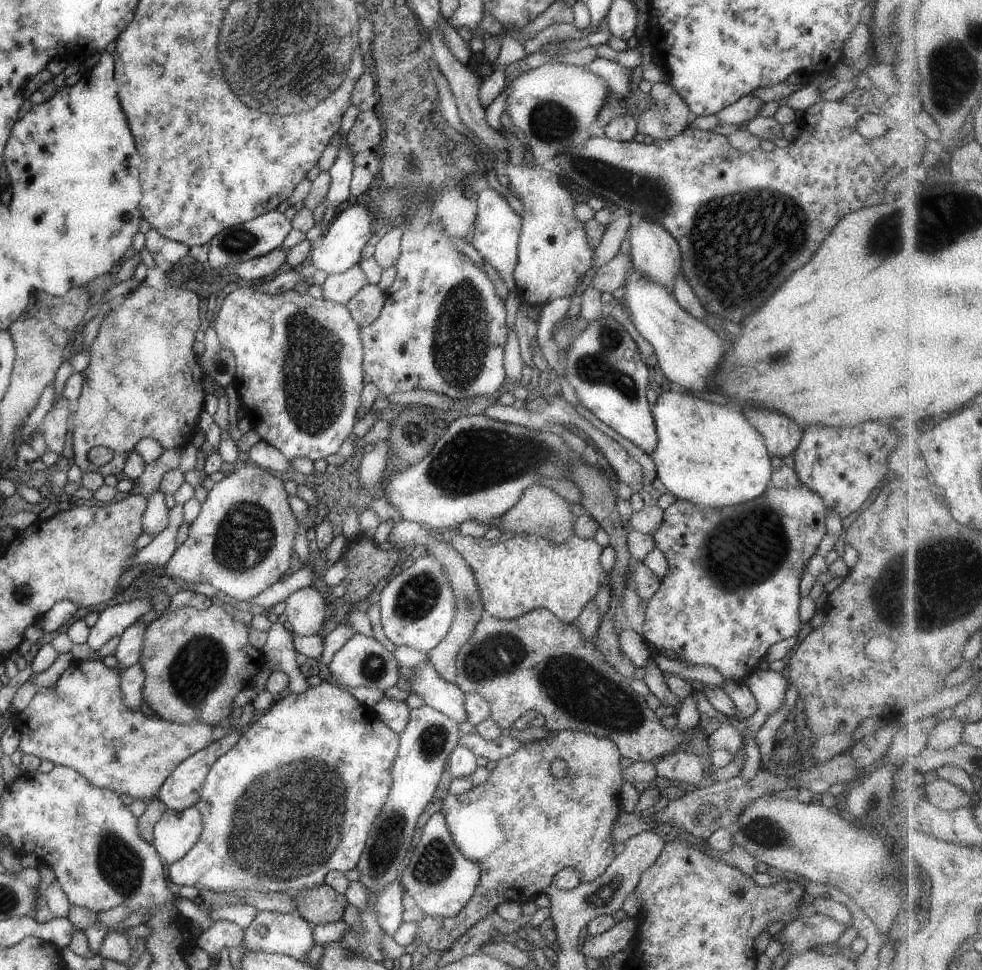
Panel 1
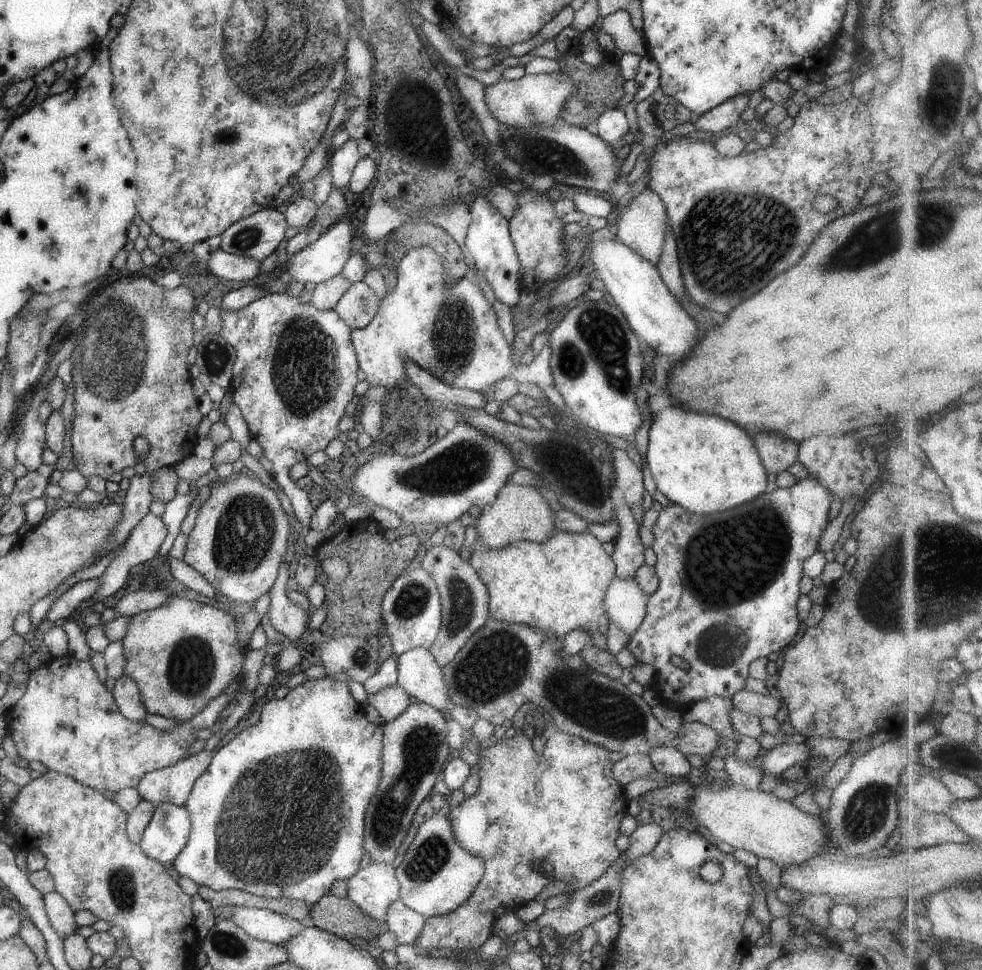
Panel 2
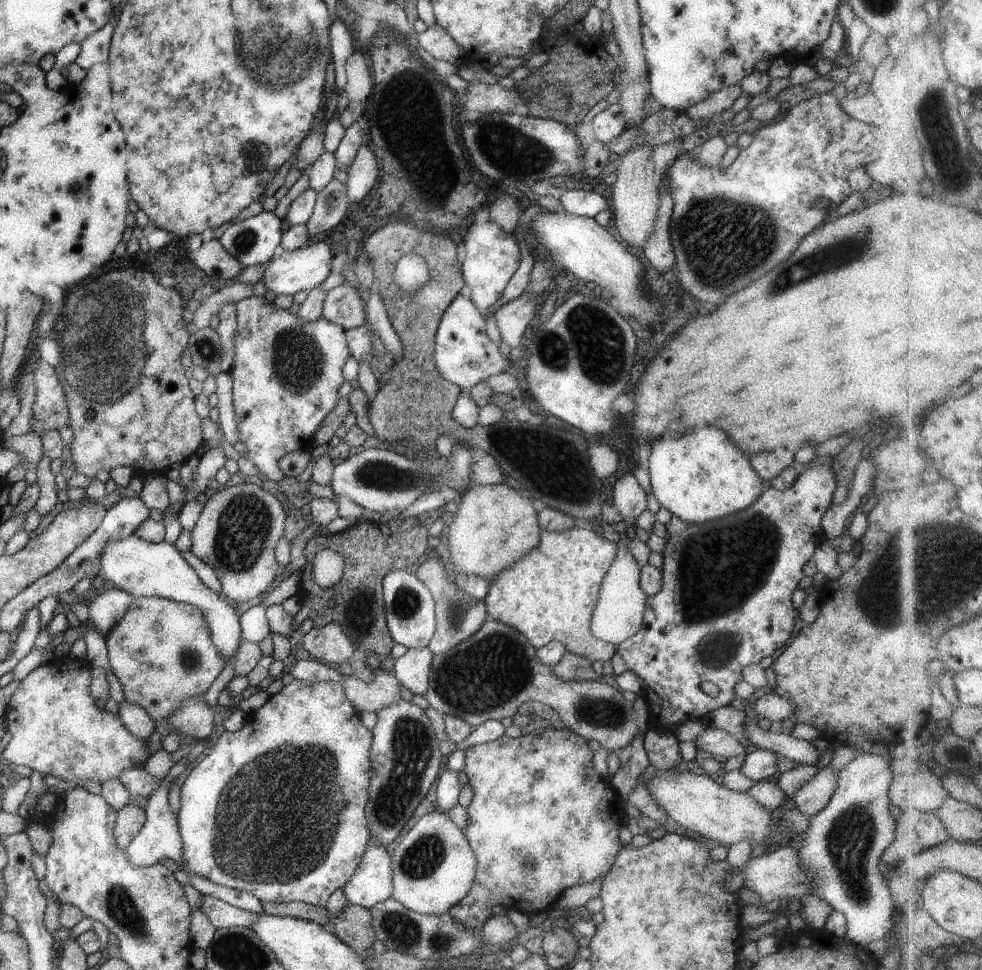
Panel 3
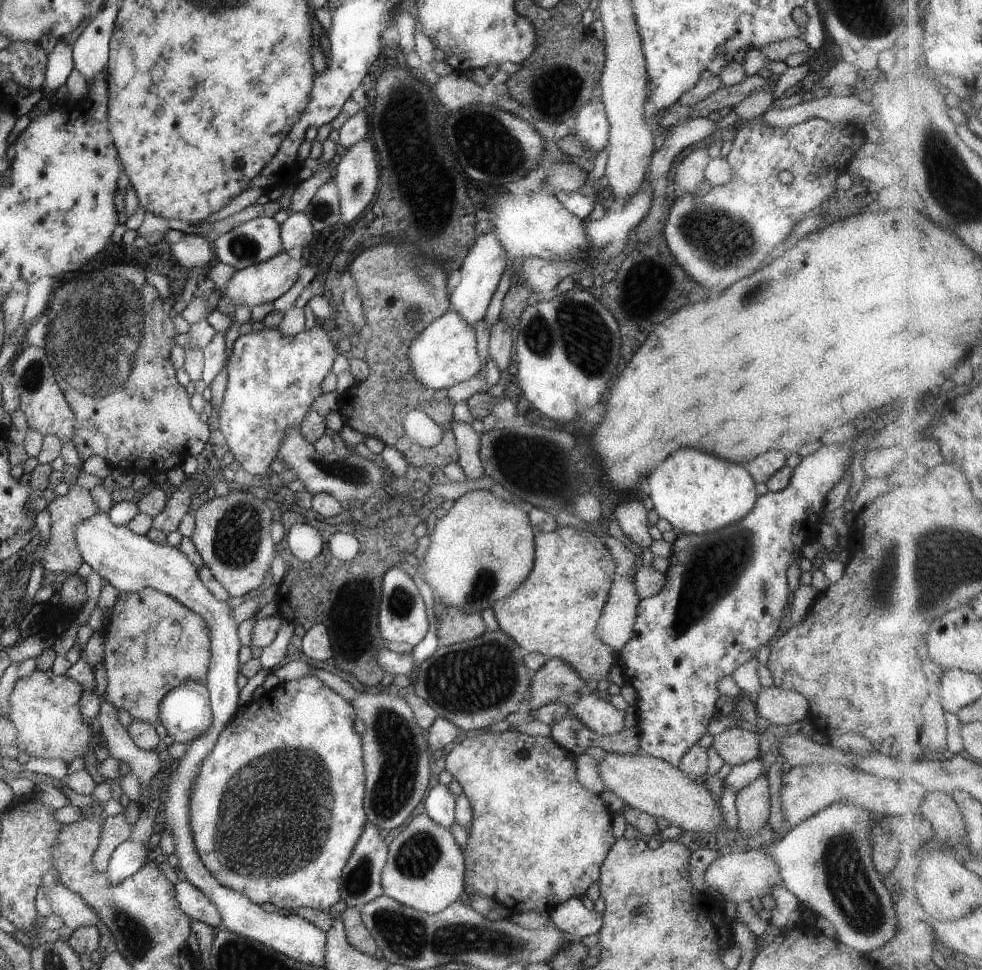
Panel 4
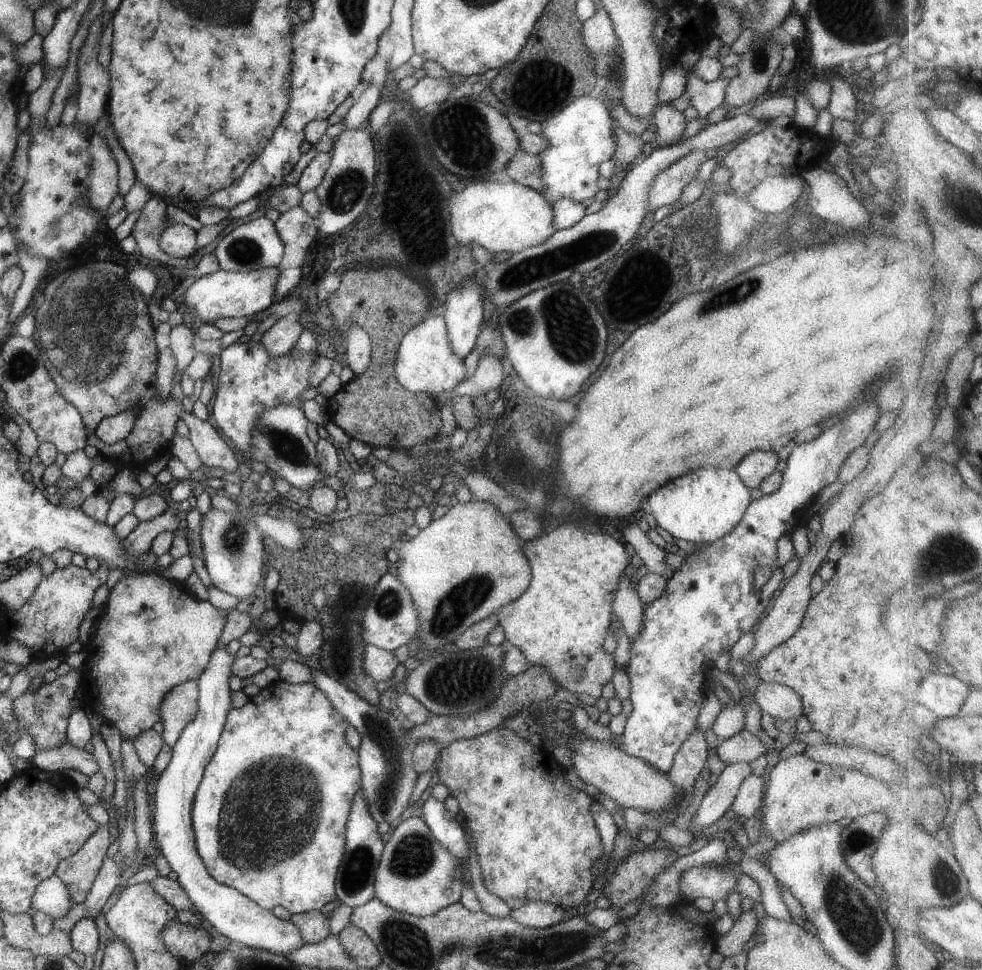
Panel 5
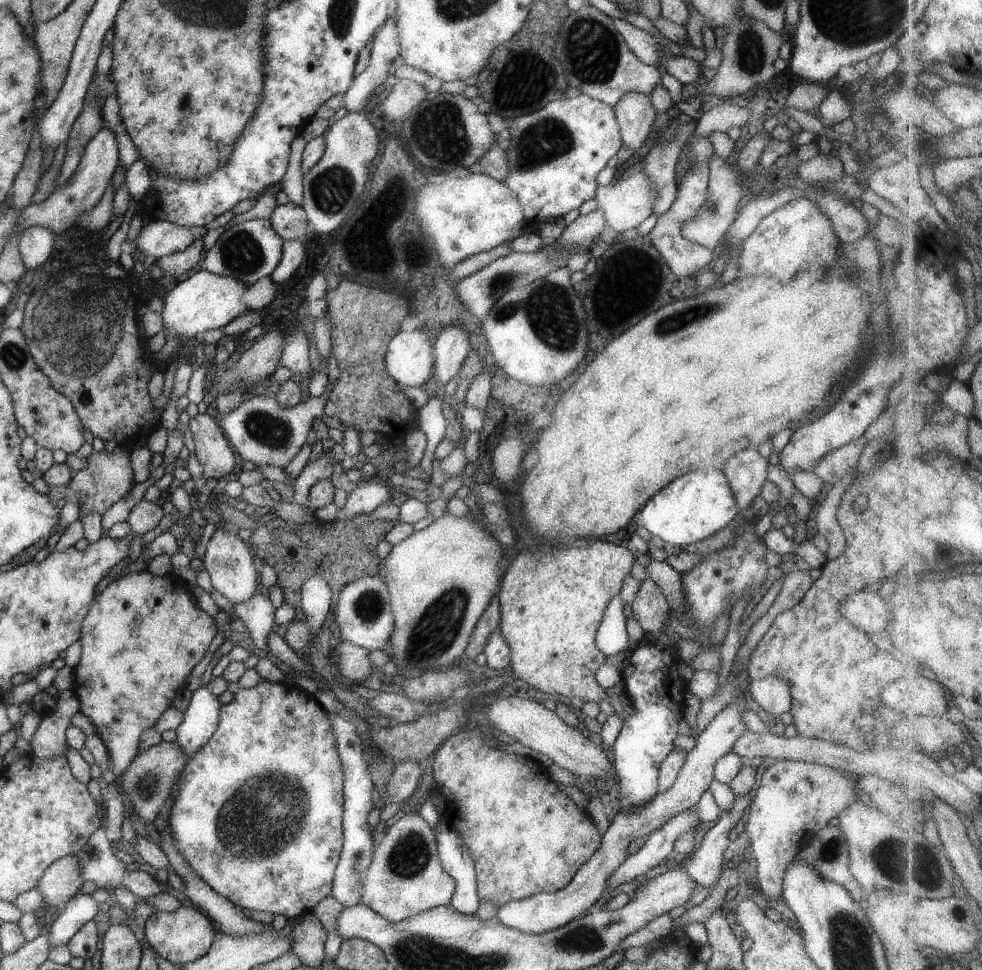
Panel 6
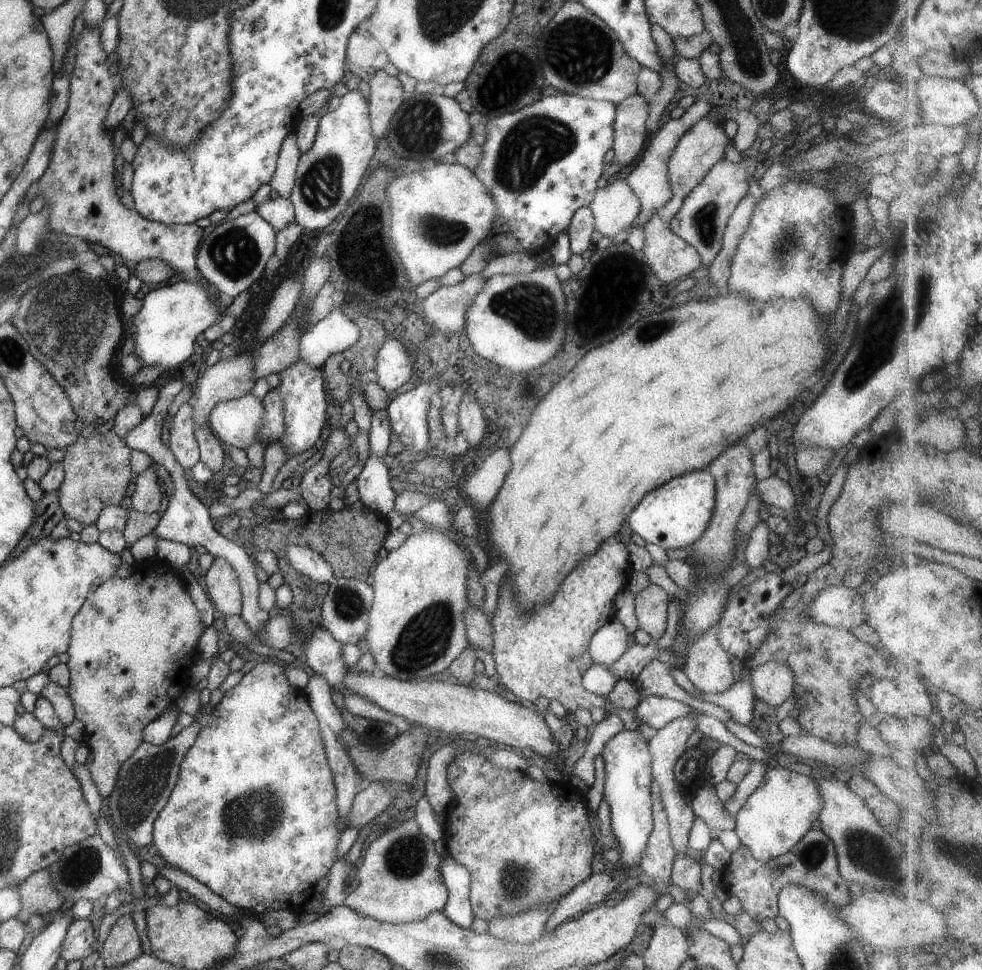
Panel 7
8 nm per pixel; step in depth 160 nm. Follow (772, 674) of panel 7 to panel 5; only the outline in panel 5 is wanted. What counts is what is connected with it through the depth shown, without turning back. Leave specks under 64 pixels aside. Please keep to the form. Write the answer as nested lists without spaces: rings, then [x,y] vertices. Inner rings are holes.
[[[759,680],[754,686],[752,699],[761,714],[769,714],[774,720],[787,720],[803,715],[800,696],[788,686]]]

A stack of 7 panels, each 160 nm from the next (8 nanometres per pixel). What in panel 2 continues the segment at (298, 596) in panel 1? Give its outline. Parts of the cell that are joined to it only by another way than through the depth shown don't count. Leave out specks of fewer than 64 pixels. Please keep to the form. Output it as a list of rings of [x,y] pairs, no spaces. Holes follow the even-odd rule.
[[[277,584],[271,590],[271,604],[268,604],[267,616],[269,624],[282,634],[287,643],[299,639],[300,634],[307,626],[307,610],[293,604]]]

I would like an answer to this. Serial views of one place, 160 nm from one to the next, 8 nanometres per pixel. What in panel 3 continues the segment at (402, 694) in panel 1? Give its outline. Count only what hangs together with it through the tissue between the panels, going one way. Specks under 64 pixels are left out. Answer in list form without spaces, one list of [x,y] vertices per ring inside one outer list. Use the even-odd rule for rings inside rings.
[[[428,647],[407,649],[393,664],[393,676],[412,694],[423,696],[428,687],[432,652]]]

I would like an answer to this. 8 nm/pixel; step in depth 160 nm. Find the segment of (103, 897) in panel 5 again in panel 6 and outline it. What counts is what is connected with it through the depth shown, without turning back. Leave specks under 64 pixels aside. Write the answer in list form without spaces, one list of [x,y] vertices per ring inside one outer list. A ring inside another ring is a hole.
[[[75,893],[65,904],[60,914],[50,920],[48,950],[53,945],[66,943],[82,924],[91,921],[97,912],[97,904],[90,894]]]

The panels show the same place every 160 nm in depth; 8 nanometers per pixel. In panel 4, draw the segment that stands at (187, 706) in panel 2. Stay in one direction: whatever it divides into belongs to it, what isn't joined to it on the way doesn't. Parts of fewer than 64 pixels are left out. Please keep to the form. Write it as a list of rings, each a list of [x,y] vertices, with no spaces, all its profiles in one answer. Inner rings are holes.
[[[145,587],[134,593],[122,592],[112,606],[104,626],[104,655],[107,686],[104,698],[116,710],[125,710],[131,718],[155,726],[158,722],[158,706],[161,699],[178,684],[193,681],[206,684],[206,672],[210,659],[210,638],[204,620],[169,595]]]

